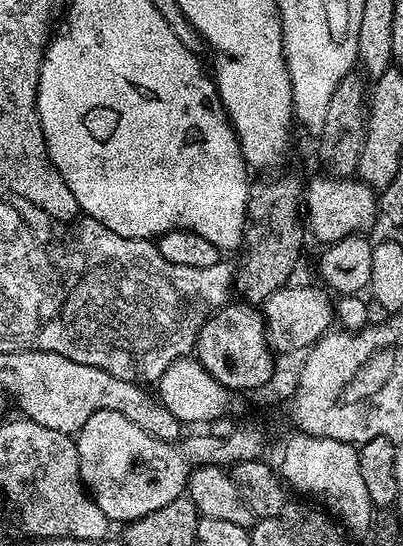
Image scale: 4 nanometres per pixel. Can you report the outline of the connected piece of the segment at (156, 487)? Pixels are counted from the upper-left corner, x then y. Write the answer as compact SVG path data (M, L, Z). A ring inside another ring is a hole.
M100 410L76 434L81 481L110 522L133 522L180 498L195 467L230 468L239 460L222 435L199 433L176 443L163 442L114 410Z

